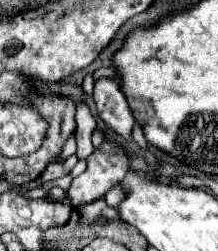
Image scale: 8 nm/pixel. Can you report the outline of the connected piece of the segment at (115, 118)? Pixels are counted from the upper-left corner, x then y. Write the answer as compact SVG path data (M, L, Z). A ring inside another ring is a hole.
M101 78L95 82L93 100L97 104L99 118L123 140L133 138L133 126L135 118L129 108L129 102L125 94L119 90L119 82L113 78Z

